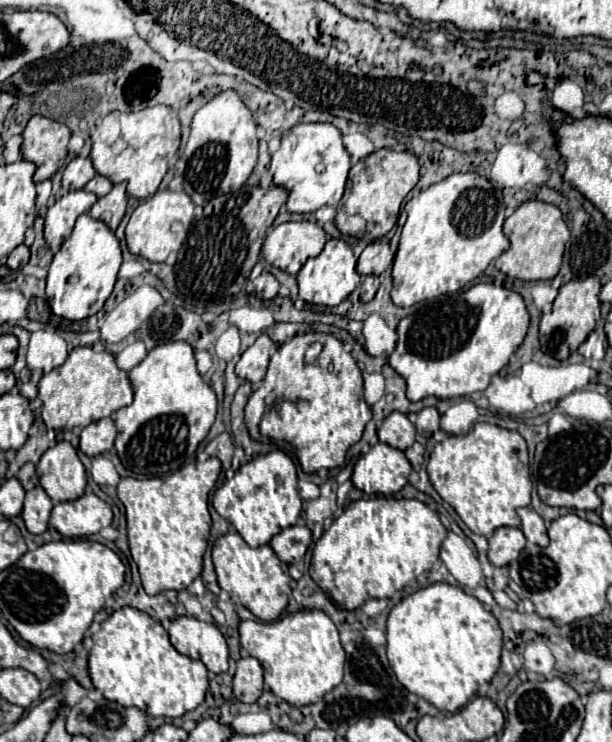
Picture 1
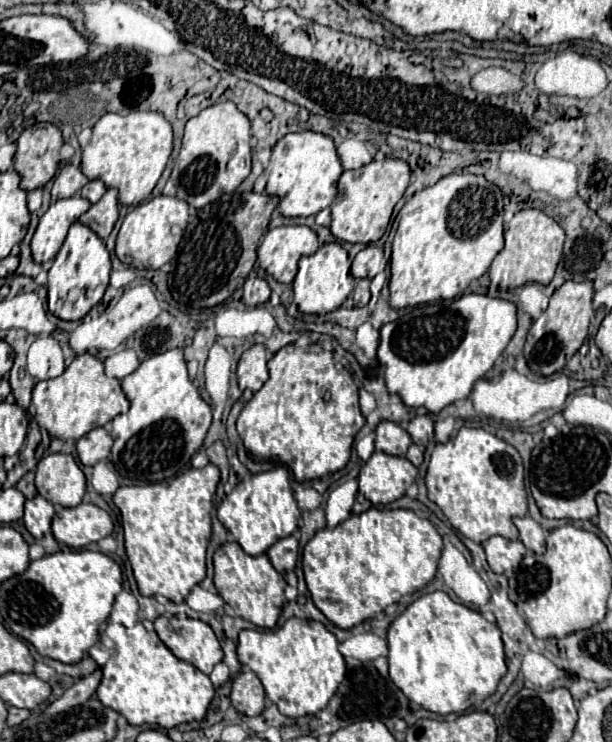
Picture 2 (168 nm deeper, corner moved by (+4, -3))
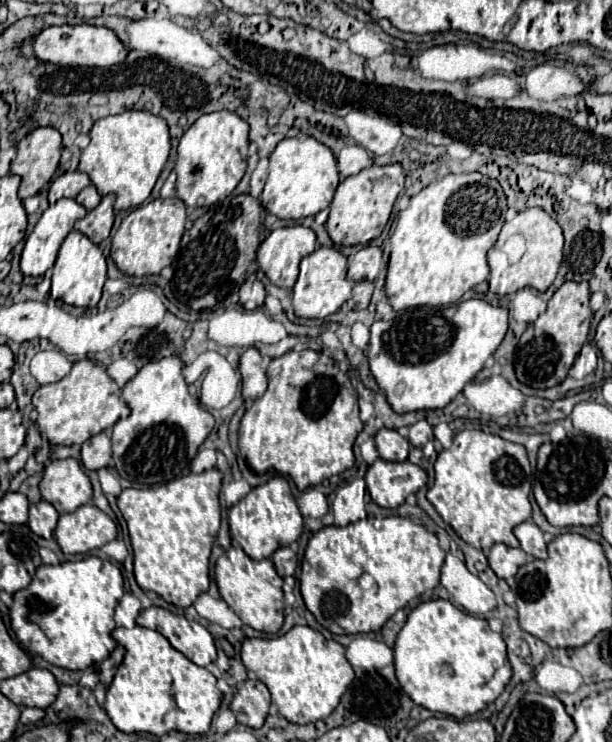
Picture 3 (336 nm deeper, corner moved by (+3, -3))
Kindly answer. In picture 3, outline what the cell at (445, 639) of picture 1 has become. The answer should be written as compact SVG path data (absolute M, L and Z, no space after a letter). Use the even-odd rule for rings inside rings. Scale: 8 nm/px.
M427 600L411 610L397 634L395 676L407 696L431 710L453 718L465 718L491 704L511 678L511 664L501 634L493 632L485 618L461 612L449 600Z

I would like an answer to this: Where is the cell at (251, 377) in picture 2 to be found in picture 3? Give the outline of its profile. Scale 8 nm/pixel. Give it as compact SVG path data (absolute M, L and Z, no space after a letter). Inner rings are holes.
M249 348L239 360L239 372L243 376L243 398L259 398L267 390L267 376L263 368L263 358L257 348Z

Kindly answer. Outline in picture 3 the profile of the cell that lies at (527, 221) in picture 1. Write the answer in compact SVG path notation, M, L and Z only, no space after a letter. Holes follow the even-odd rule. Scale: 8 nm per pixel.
M527 208L519 212L513 220L503 224L499 240L487 254L489 258L489 292L505 296L513 294L525 286L545 292L561 266L563 260L563 232L561 226L541 208Z

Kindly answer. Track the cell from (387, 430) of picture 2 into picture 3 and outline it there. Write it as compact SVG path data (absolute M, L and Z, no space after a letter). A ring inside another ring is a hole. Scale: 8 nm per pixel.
M381 428L375 434L375 446L377 446L377 452L379 452L379 456L383 460L403 462L403 460L407 460L407 452L409 452L411 444L397 430L393 430L393 428Z

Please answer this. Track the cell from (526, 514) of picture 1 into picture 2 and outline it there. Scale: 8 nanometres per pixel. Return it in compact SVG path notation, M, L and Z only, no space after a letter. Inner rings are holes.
M530 516L524 518L514 518L514 524L520 532L520 542L534 554L544 554L546 552L546 530L534 522Z

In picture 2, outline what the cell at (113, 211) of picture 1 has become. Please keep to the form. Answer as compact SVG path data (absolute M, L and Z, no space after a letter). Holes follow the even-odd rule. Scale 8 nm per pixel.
M108 190L100 202L96 202L88 212L80 216L78 222L88 226L92 232L96 232L102 240L108 238L114 224L118 220L118 190Z

